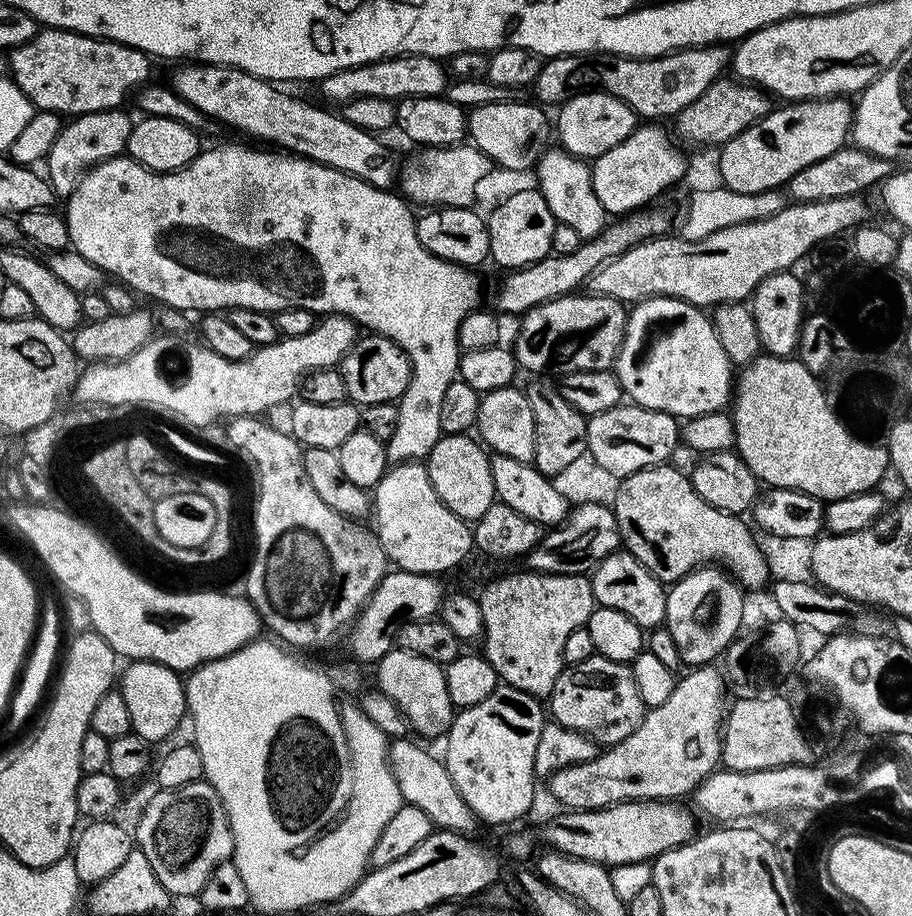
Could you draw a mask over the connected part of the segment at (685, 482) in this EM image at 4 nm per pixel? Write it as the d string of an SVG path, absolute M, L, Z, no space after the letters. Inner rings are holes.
M669 462L623 477L610 507L616 515L623 547L665 585L671 586L696 569L712 565L727 569L744 590L769 583L766 558L759 539L752 537L753 529L748 529L740 516L710 506L694 490L691 479Z

